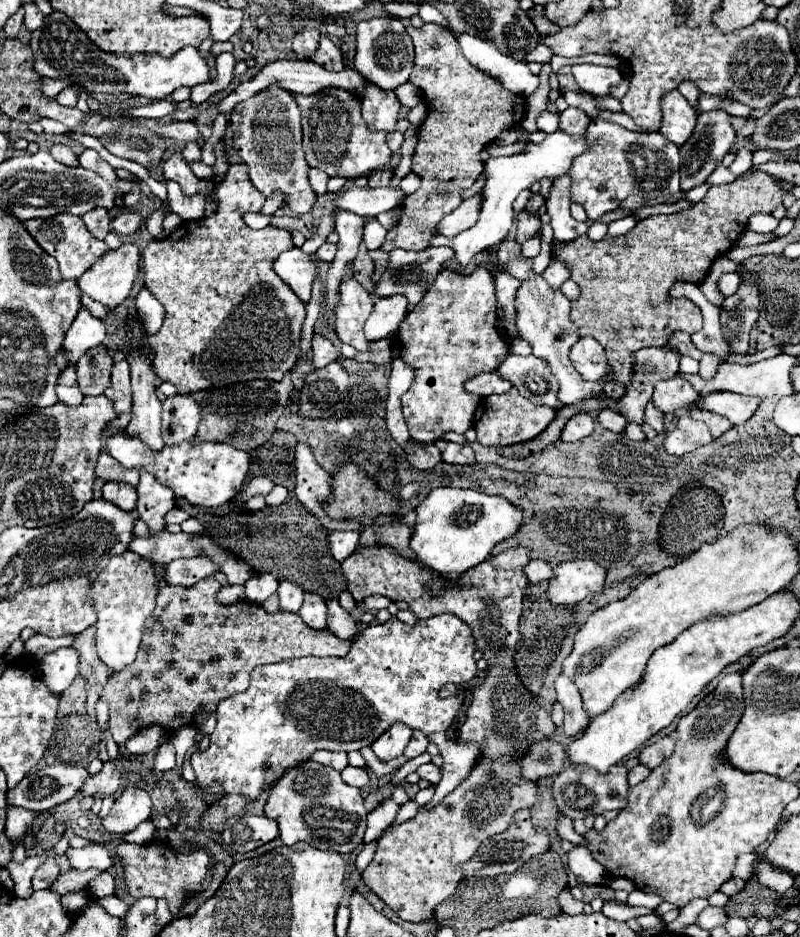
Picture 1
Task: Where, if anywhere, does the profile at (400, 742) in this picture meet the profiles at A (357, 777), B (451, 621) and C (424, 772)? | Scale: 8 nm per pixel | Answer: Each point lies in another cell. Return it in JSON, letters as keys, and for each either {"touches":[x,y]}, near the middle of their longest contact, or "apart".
{"A":"apart","B":{"touches":[390,726]},"C":"apart"}

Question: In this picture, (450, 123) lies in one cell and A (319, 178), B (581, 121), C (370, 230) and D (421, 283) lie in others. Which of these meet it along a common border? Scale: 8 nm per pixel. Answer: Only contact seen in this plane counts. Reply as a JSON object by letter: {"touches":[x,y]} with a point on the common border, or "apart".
{"A":"apart","B":"apart","C":{"touches":[384,239]},"D":{"touches":[408,250]}}

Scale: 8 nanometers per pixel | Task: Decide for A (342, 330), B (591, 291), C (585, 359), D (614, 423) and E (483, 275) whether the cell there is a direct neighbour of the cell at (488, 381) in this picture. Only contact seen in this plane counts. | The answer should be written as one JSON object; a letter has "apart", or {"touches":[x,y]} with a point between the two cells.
{"A":"apart","B":"apart","C":"apart","D":"apart","E":{"touches":[471,378]}}

